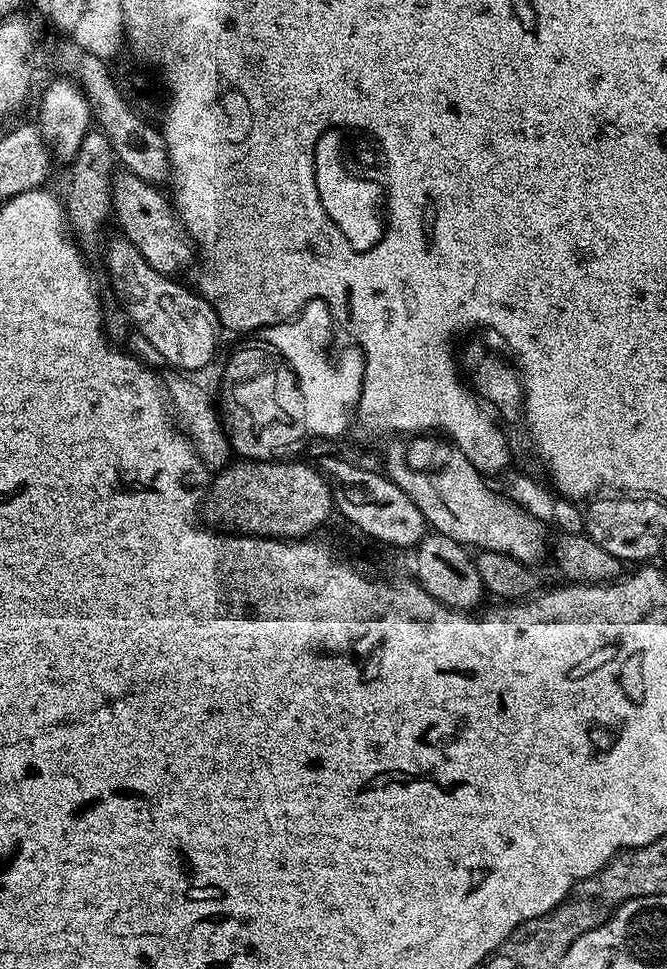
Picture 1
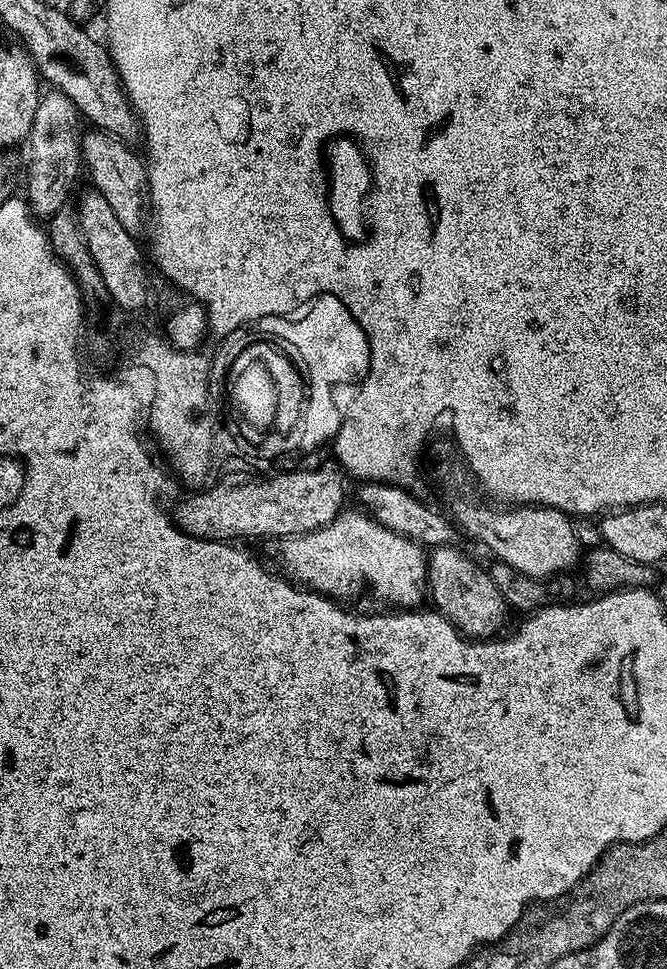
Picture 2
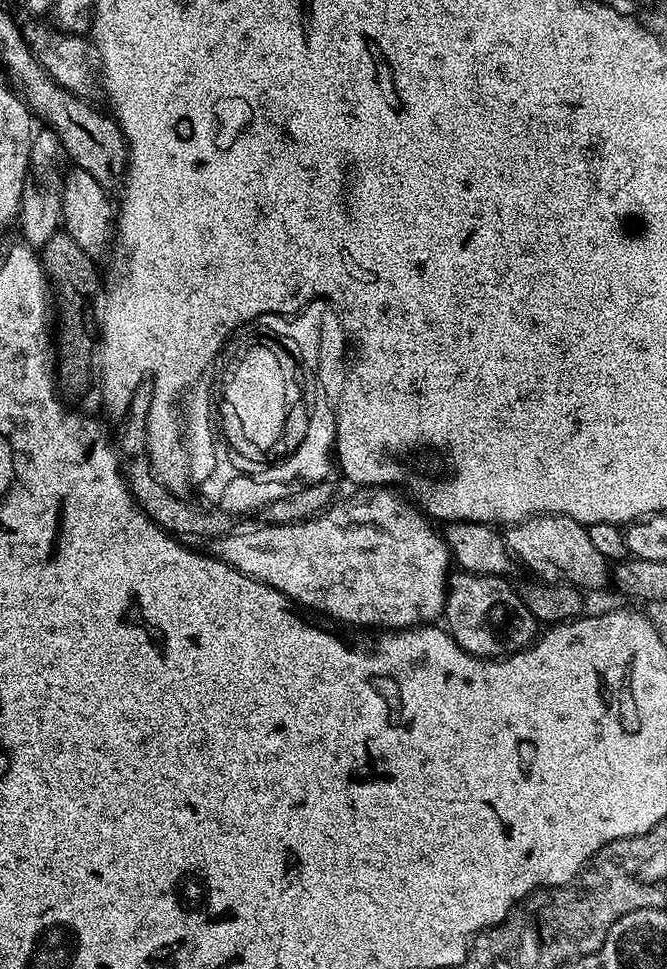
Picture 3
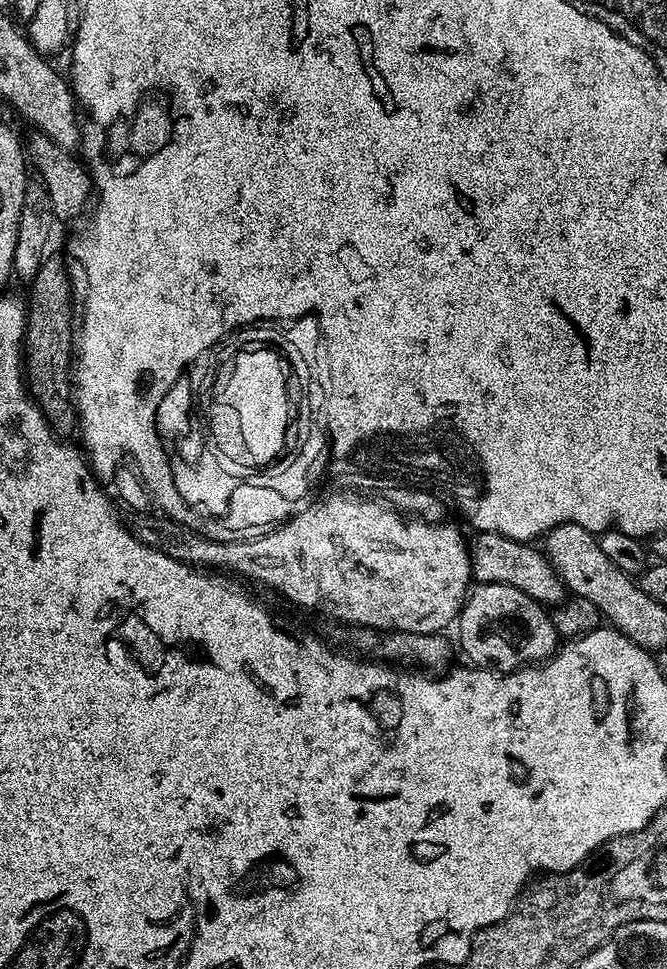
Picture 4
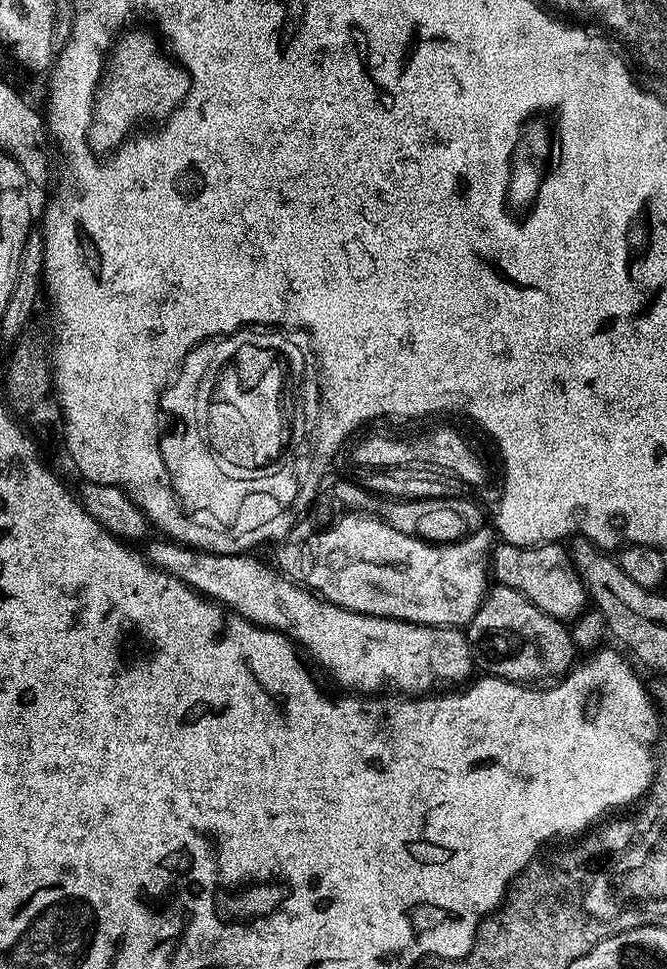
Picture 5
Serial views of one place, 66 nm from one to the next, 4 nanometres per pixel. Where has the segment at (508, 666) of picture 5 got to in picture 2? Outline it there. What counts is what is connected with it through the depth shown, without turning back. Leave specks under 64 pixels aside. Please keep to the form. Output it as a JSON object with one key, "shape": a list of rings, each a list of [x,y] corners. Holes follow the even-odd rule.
{"shape":[[[456,546],[437,547],[427,553],[428,558],[428,586],[430,600],[433,600],[435,611],[447,618],[459,632],[465,637],[478,640],[496,638],[505,631],[504,623],[508,620],[510,609],[502,594],[498,592],[498,586],[494,586],[491,571],[479,568],[464,552],[459,552]]]}

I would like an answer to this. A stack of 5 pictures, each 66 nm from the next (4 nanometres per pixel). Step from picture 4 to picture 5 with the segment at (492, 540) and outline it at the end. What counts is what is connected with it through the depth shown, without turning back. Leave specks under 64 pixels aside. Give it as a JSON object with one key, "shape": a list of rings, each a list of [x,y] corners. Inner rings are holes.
{"shape":[[[497,543],[490,553],[490,568],[496,584],[518,590],[526,599],[534,602],[534,606],[559,620],[571,622],[589,607],[588,590],[572,567],[572,557],[563,543],[536,544],[533,548]]]}

